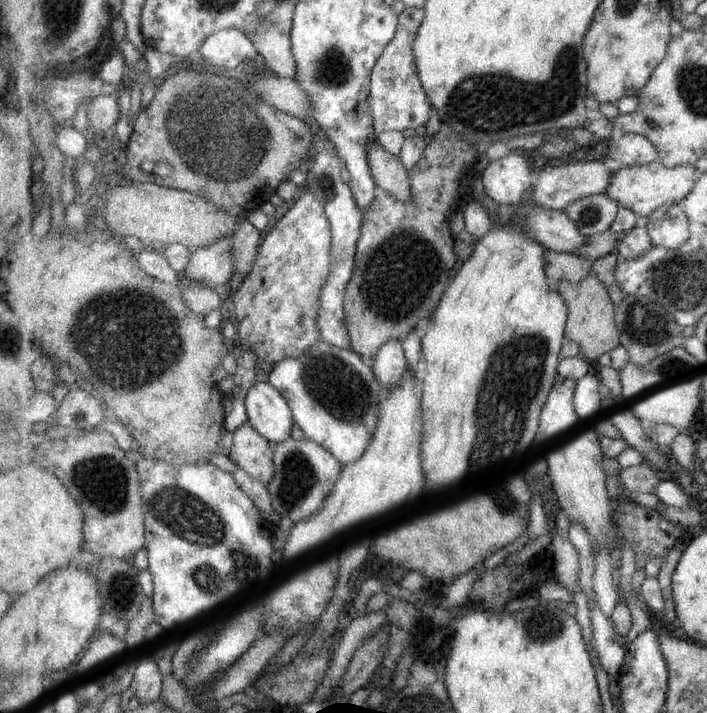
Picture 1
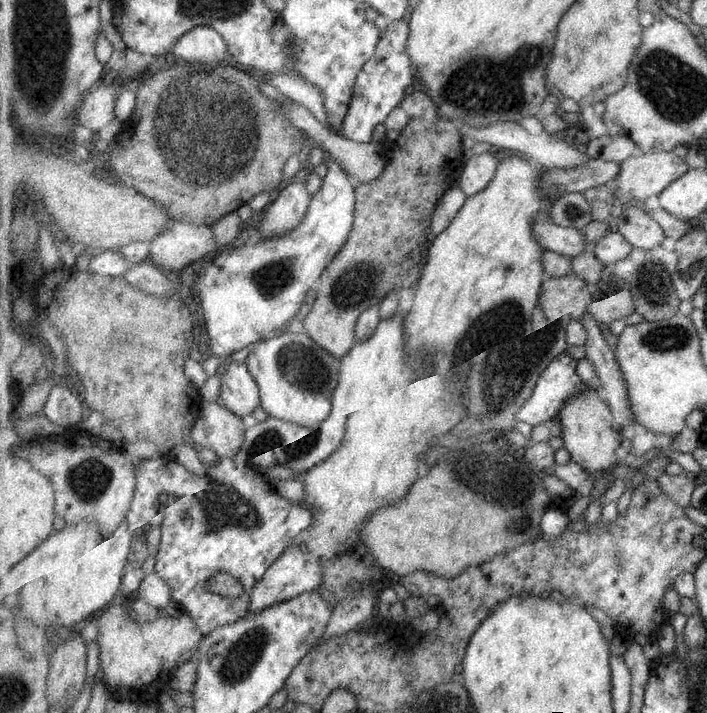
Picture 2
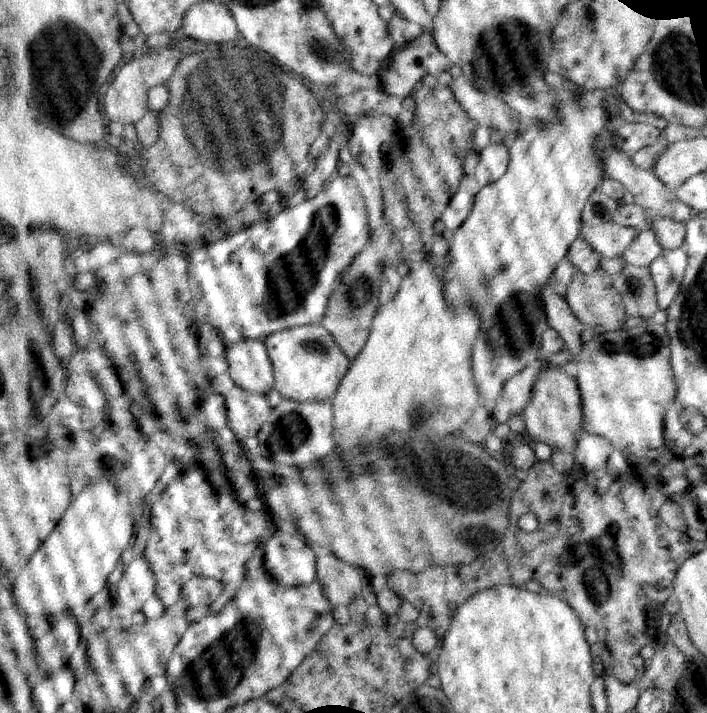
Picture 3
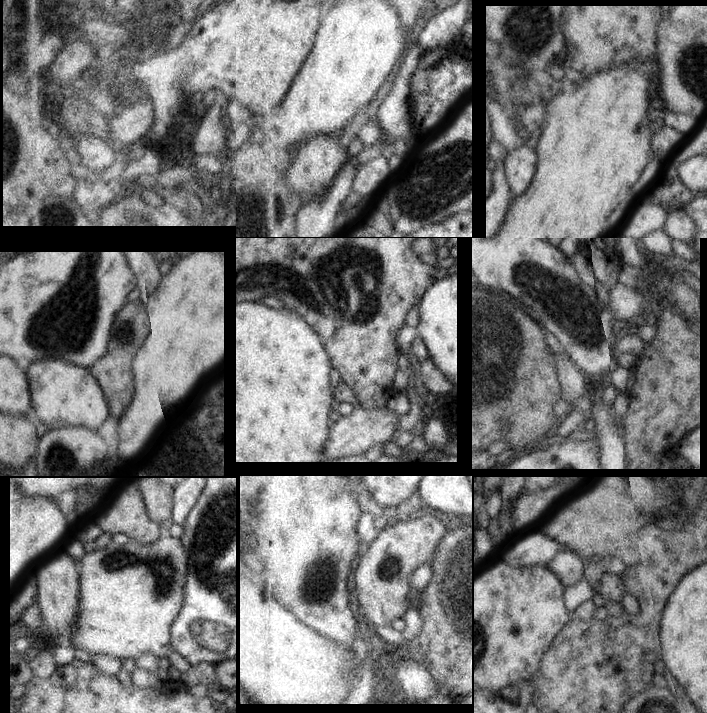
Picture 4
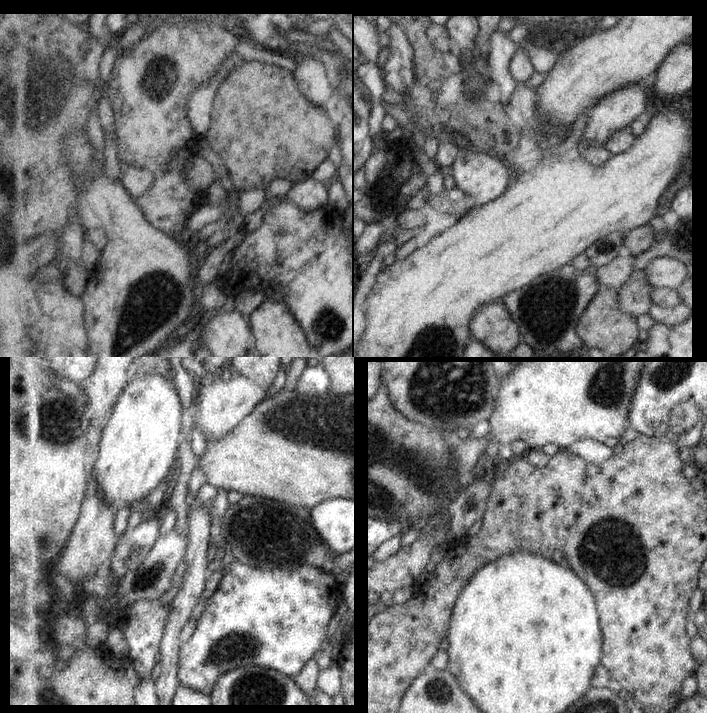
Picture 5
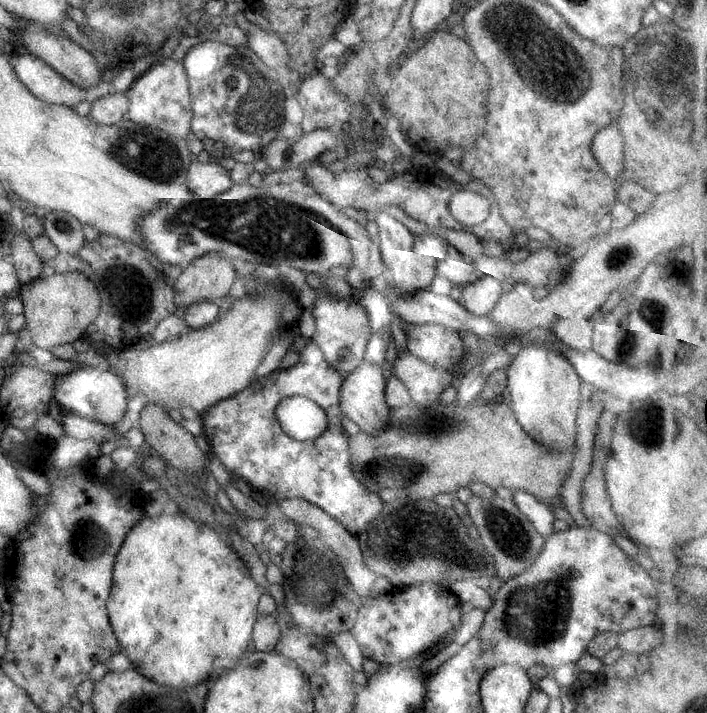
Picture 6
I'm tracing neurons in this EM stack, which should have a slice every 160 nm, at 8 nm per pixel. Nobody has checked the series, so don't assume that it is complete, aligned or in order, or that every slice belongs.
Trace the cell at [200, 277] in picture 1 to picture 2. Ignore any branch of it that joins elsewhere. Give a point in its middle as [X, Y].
[182, 245]

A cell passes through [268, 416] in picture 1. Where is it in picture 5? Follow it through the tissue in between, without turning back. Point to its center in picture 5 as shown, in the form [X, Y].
[227, 335]

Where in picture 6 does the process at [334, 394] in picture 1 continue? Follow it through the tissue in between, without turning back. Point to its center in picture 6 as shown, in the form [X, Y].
[409, 267]

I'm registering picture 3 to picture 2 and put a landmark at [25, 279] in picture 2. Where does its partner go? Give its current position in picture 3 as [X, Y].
[43, 270]

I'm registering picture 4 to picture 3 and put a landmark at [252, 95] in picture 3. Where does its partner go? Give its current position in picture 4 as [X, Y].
[488, 344]

